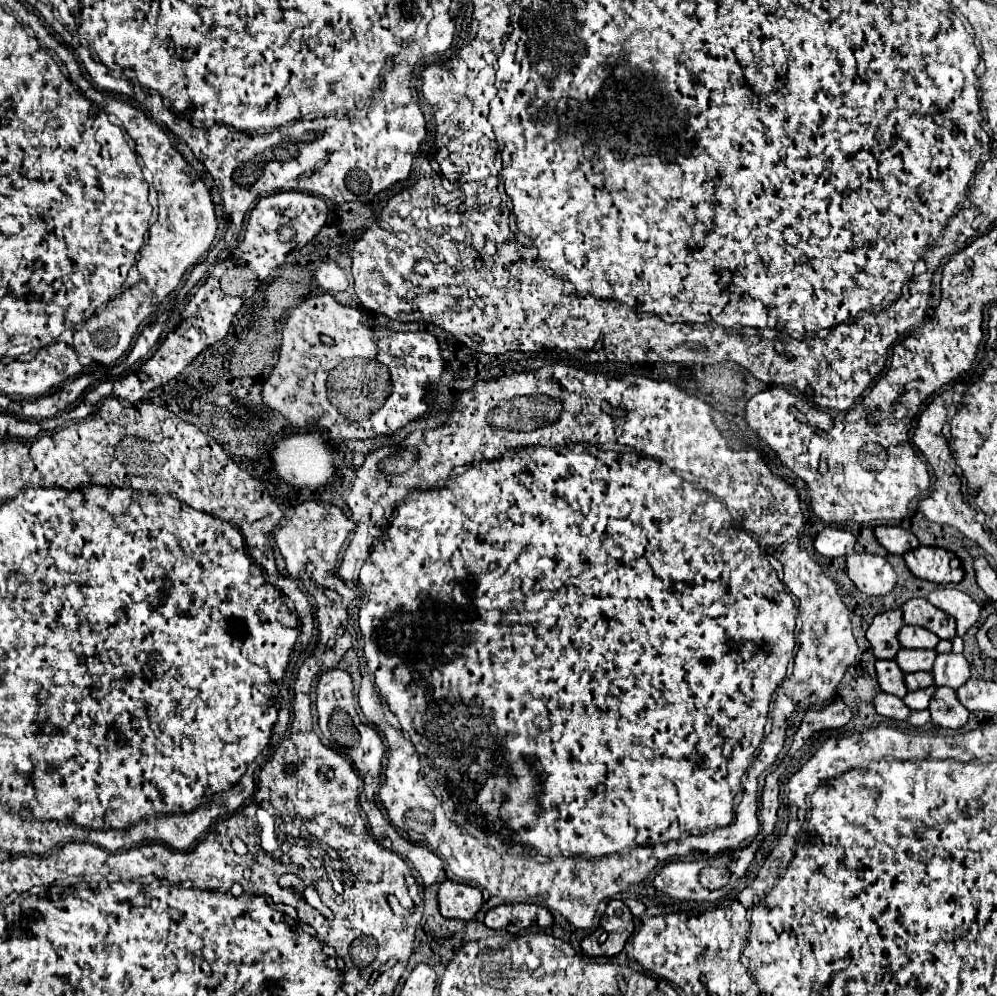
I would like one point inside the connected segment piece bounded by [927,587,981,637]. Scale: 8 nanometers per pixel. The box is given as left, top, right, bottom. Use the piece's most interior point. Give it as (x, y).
(961, 607)

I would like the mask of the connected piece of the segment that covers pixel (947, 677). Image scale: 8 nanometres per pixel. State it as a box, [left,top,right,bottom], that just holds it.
[933,653,971,689]

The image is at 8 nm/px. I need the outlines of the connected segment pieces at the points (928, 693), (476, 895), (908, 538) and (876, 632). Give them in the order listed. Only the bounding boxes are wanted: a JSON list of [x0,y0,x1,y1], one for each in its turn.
[[903,687,935,709],[439,881,483,921],[875,525,919,555],[867,609,903,659]]

